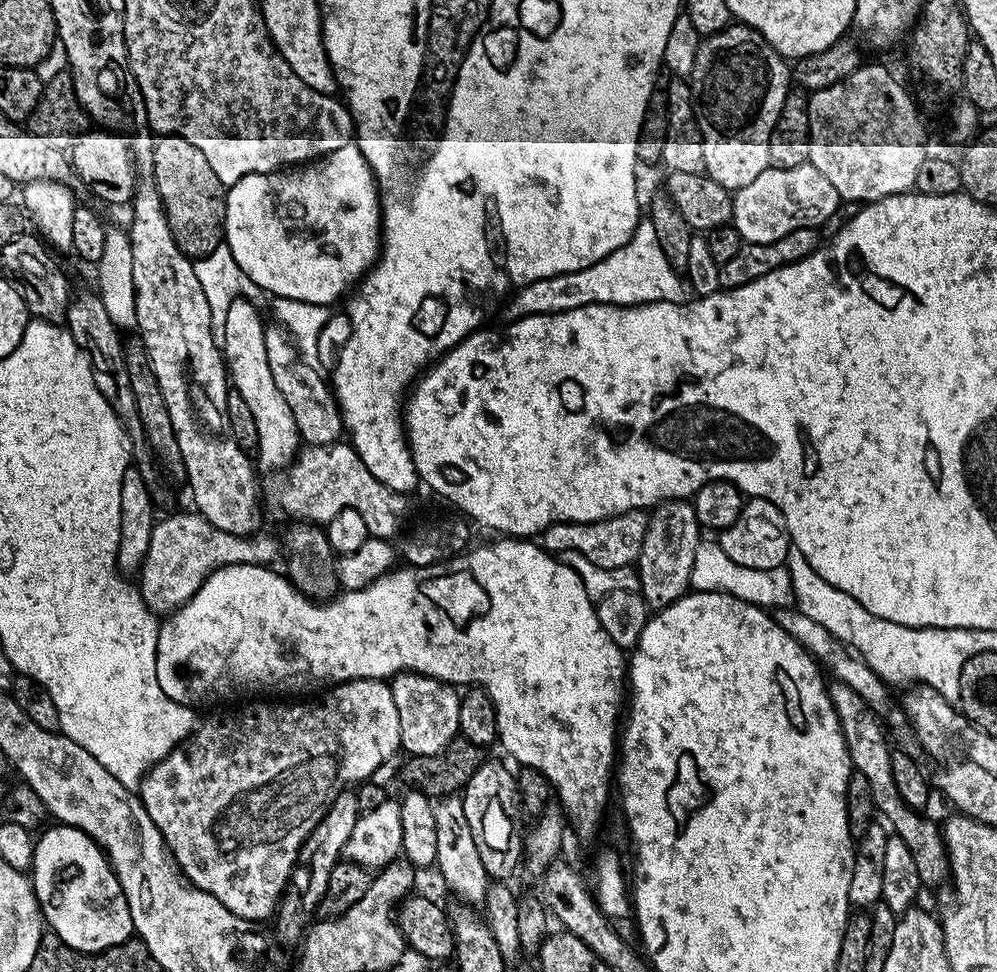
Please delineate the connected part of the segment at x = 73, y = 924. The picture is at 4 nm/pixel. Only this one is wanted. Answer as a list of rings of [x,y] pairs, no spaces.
[[[67,826],[52,827],[56,828],[45,827],[43,831],[39,833],[41,836],[38,836],[36,840],[36,849],[34,850],[34,858],[32,859],[32,867],[30,869],[32,891],[36,893],[36,900],[40,904],[40,910],[47,927],[55,932],[58,938],[62,938],[62,942],[66,946],[70,946],[79,952],[91,952],[95,954],[97,952],[105,952],[108,948],[118,946],[123,940],[127,940],[133,935],[132,919],[130,918],[130,906],[126,902],[126,894],[122,894],[122,886],[118,882],[118,878],[112,873],[112,866],[108,863],[107,856],[104,855],[102,849],[100,849],[82,830],[69,828]]]

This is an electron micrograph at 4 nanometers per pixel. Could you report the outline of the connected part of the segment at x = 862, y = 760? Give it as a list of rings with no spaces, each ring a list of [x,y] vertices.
[[[832,682],[827,685],[827,690],[830,702],[834,706],[834,714],[838,714],[842,738],[846,742],[848,757],[852,759],[852,767],[858,774],[866,774],[870,794],[874,794],[874,806],[877,813],[881,817],[885,816],[883,819],[890,825],[891,831],[901,836],[910,854],[914,854],[921,885],[928,889],[938,887],[943,880],[945,883],[949,879],[950,869],[948,847],[944,844],[941,825],[927,820],[924,814],[906,806],[906,802],[902,802],[902,794],[898,794],[898,786],[894,786],[894,770],[890,770],[890,754],[893,749],[888,745],[889,737],[886,735],[886,728],[881,717],[855,690],[850,690],[850,686]]]

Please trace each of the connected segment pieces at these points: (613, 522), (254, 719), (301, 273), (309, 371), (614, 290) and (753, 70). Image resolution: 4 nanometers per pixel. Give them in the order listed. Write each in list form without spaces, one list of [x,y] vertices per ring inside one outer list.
[[[637,510],[593,524],[551,524],[540,533],[538,540],[545,552],[581,552],[590,562],[603,568],[623,568],[639,561],[648,529],[648,517],[647,511]]]
[[[354,679],[344,681],[341,684],[337,684],[330,689],[327,689],[324,693],[319,696],[307,699],[308,702],[294,702],[295,700],[273,700],[274,702],[270,704],[256,704],[260,702],[248,702],[245,708],[240,708],[237,712],[228,712],[225,716],[212,716],[208,721],[201,723],[199,727],[193,731],[192,735],[184,741],[183,744],[179,745],[170,753],[168,757],[164,760],[160,760],[156,764],[152,765],[144,774],[144,779],[140,782],[140,787],[138,789],[138,795],[141,804],[143,804],[144,809],[150,814],[150,818],[154,822],[154,826],[158,826],[158,830],[162,834],[162,838],[166,842],[168,851],[172,853],[172,857],[176,859],[176,864],[183,872],[185,878],[195,887],[202,889],[206,894],[214,894],[214,898],[218,898],[218,902],[222,902],[222,906],[226,906],[226,910],[230,910],[234,914],[238,914],[243,920],[249,922],[255,922],[255,920],[264,920],[273,915],[277,911],[278,905],[280,903],[280,897],[283,896],[285,888],[288,887],[288,881],[291,877],[292,870],[296,866],[296,858],[300,855],[300,848],[304,845],[305,838],[308,837],[313,832],[313,827],[317,825],[317,822],[325,816],[326,810],[333,804],[334,798],[337,794],[345,791],[348,787],[355,785],[357,782],[367,781],[373,777],[374,773],[380,765],[388,761],[394,754],[398,752],[400,748],[400,738],[401,738],[401,726],[399,725],[399,715],[398,706],[394,703],[394,696],[392,692],[391,685],[387,681],[376,680],[376,679]]]
[[[355,142],[307,166],[250,174],[230,185],[224,201],[224,238],[233,252],[234,262],[255,287],[257,284],[265,288],[273,297],[332,306],[340,295],[351,293],[359,285],[382,251],[382,203],[378,181]]]
[[[272,322],[265,327],[266,362],[270,362],[270,375],[274,377],[274,386],[278,386],[282,398],[286,398],[286,406],[290,406],[290,414],[294,414],[294,426],[298,430],[301,441],[305,445],[335,444],[342,436],[342,417],[340,406],[329,381],[320,377],[320,368],[306,366],[306,362],[298,354],[296,343],[290,334],[279,324]]]
[[[648,218],[641,219],[634,234],[614,254],[602,258],[597,264],[564,276],[551,276],[525,284],[508,304],[509,321],[527,316],[540,316],[543,312],[565,312],[587,304],[653,304],[659,300],[681,303],[685,299],[686,284],[666,260],[658,244],[654,226]]]
[[[733,22],[720,32],[715,32],[714,35],[701,39],[698,58],[694,58],[694,70],[690,77],[690,83],[693,97],[698,101],[696,105],[696,121],[700,124],[702,151],[706,154],[704,172],[711,180],[718,182],[718,186],[722,186],[735,194],[742,186],[750,186],[750,182],[754,182],[754,178],[758,178],[758,174],[762,174],[770,167],[770,134],[774,130],[774,122],[778,122],[778,114],[782,110],[782,102],[786,102],[790,91],[789,65],[786,63],[785,57],[781,56],[779,52],[775,52],[770,46],[770,42],[766,42],[766,38],[762,38],[762,34],[758,34],[758,30],[754,30],[749,24]]]

